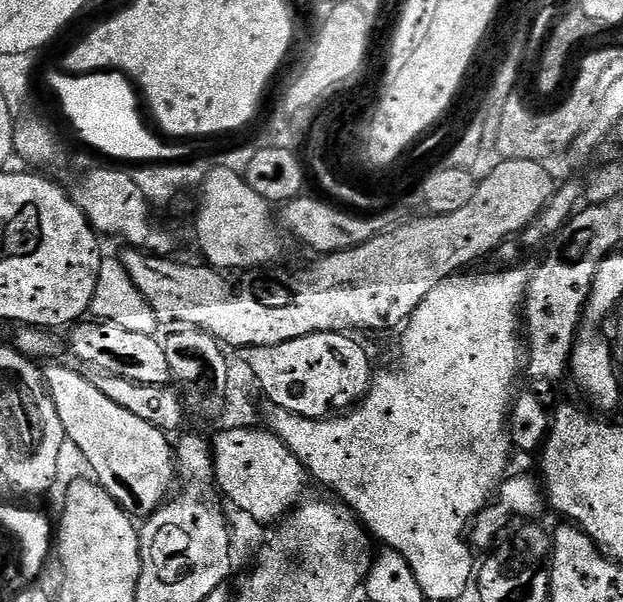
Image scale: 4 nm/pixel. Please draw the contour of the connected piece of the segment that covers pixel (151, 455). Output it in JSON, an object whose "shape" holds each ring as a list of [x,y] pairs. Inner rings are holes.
{"shape":[[[45,360],[40,370],[46,379],[47,387],[50,388],[50,395],[60,415],[61,424],[64,425],[66,438],[70,445],[73,444],[82,453],[95,480],[125,508],[128,515],[136,519],[149,518],[171,494],[170,489],[173,483],[175,486],[178,477],[176,453],[173,444],[168,441],[169,436],[148,421],[141,420],[136,413],[131,413],[109,400],[80,371],[60,365],[55,360]]]}

